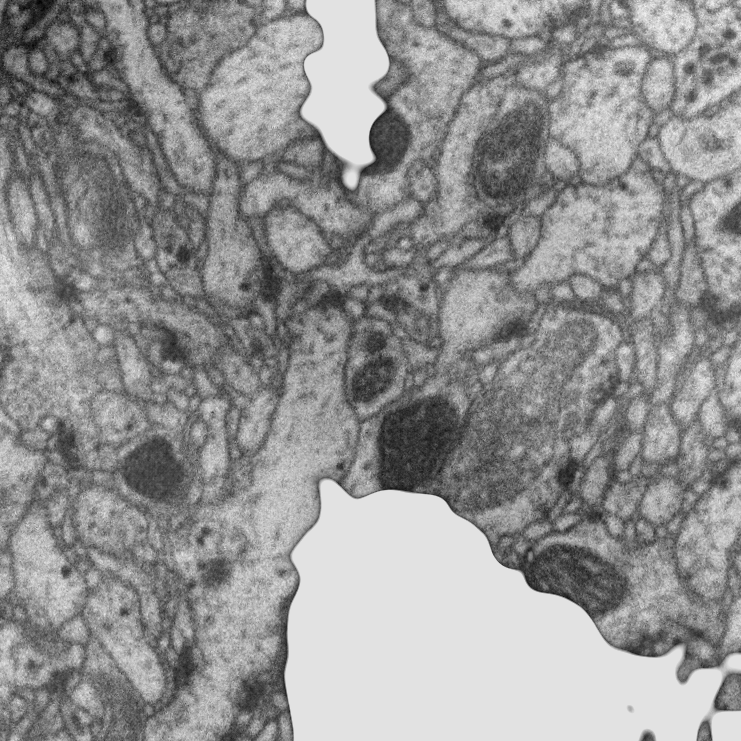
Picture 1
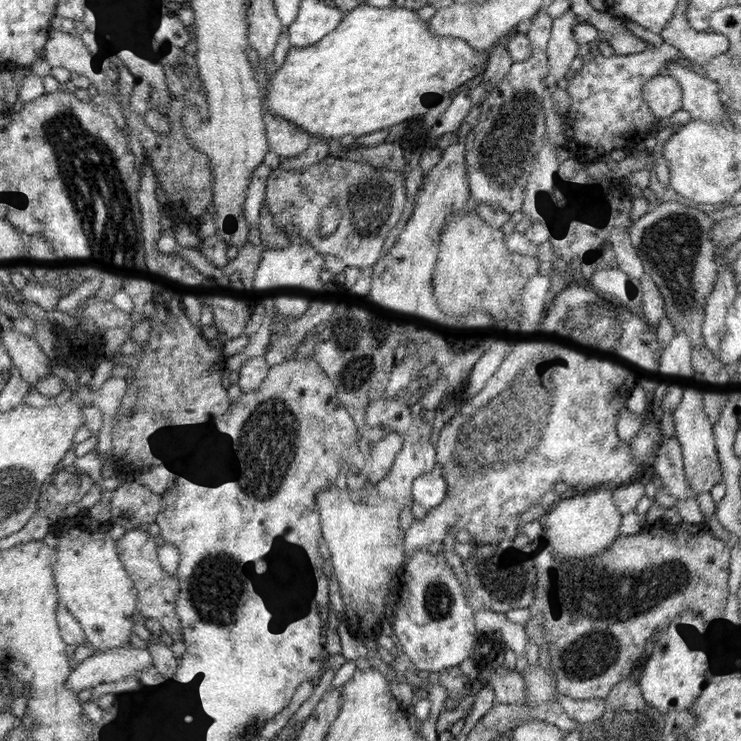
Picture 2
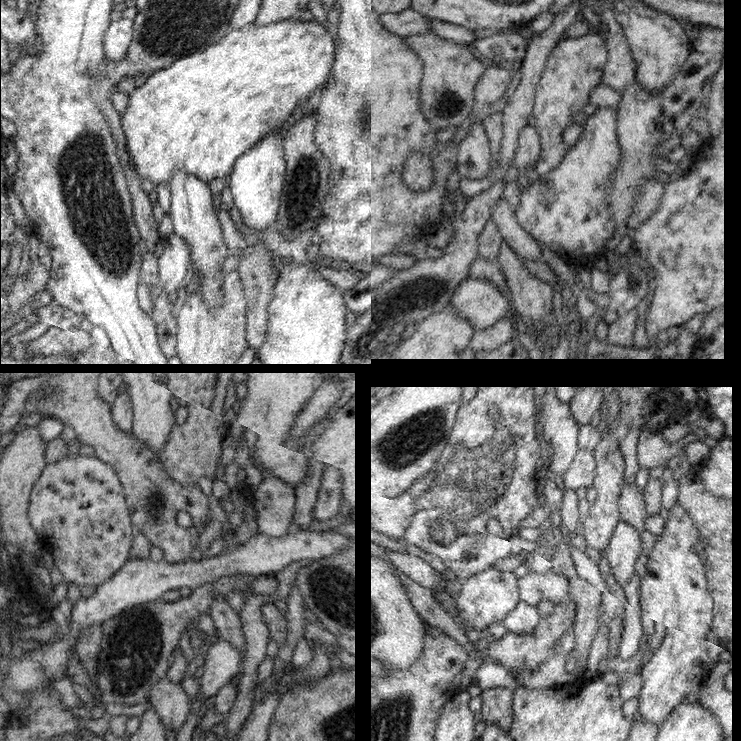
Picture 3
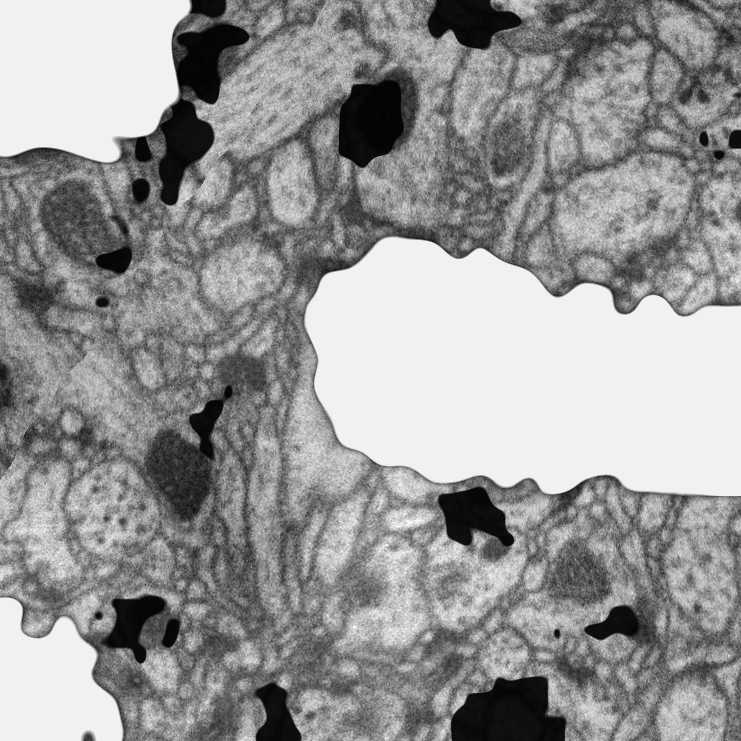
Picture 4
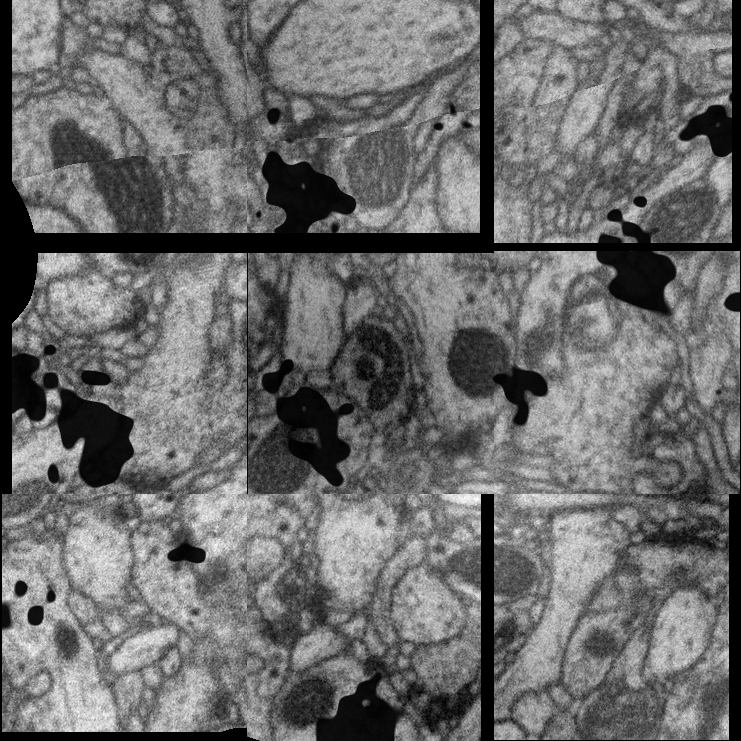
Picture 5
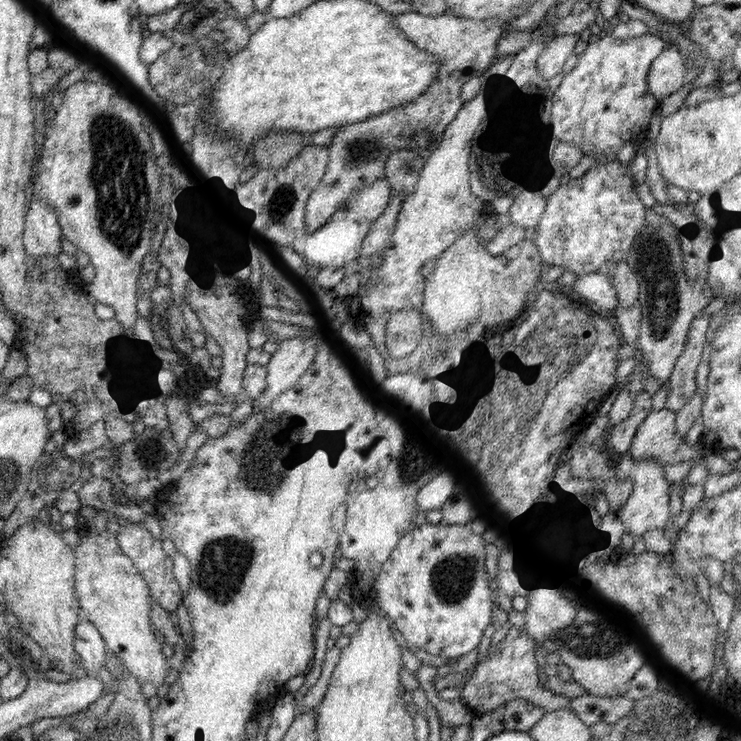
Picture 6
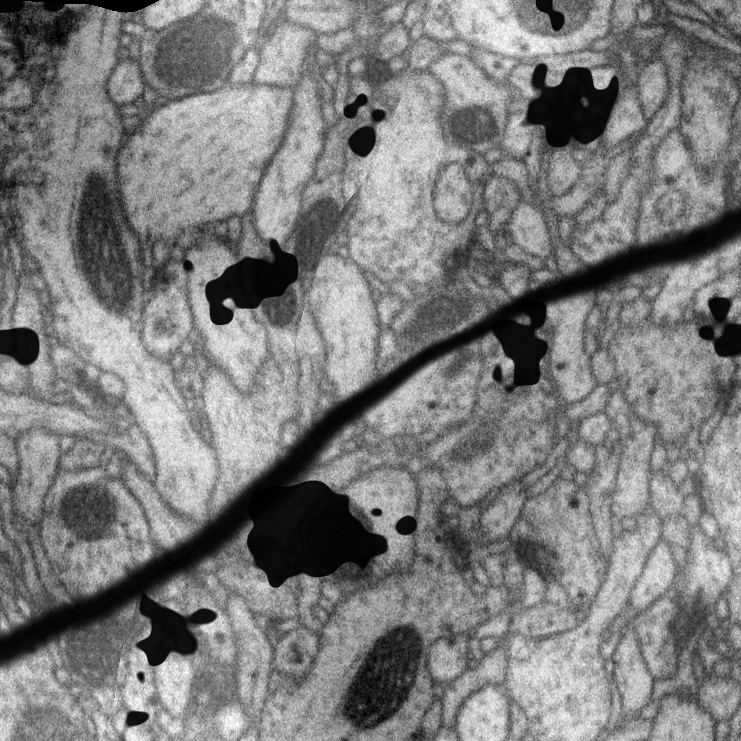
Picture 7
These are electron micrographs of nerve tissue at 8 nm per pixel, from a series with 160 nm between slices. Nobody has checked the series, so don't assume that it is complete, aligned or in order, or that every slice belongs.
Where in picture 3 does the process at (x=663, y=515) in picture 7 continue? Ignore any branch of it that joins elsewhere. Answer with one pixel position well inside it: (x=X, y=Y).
(x=632, y=509)

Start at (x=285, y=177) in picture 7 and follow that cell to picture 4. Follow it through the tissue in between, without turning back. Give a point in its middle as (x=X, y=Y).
(x=291, y=195)

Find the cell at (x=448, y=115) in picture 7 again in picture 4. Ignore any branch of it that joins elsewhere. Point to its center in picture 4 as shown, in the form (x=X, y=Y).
(x=486, y=75)

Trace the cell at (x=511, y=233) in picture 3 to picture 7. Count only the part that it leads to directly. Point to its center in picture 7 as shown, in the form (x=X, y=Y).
(x=529, y=230)

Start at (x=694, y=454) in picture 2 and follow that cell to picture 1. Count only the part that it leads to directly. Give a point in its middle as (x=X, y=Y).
(x=664, y=501)

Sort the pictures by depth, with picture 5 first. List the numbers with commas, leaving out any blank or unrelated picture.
5, 2, 6, 1, 4, 3, 7

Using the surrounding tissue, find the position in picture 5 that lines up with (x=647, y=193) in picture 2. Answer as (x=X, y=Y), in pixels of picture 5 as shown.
(x=667, y=174)

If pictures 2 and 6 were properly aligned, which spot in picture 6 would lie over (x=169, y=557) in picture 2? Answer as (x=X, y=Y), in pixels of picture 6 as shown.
(x=173, y=551)

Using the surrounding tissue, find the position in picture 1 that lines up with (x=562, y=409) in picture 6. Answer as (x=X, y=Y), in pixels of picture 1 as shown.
(x=587, y=392)

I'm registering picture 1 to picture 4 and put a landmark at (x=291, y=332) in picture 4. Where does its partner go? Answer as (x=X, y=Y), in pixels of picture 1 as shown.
(x=282, y=353)

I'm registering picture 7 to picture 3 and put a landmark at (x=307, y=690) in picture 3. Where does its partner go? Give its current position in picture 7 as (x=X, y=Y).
(x=304, y=662)

